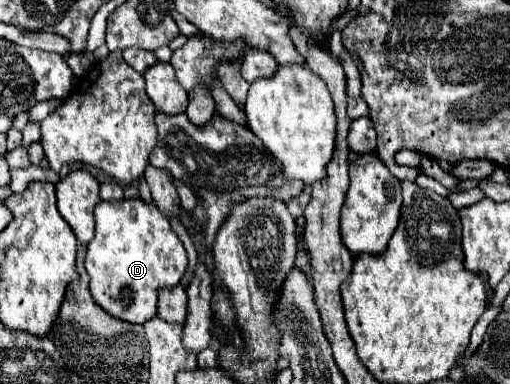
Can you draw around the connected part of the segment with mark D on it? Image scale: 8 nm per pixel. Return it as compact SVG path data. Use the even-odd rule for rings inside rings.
M140 198L100 202L94 216L96 236L88 244L84 262L90 276L90 294L100 308L118 320L144 324L156 314L158 288L176 286L184 276L188 268L186 250L160 210Z

